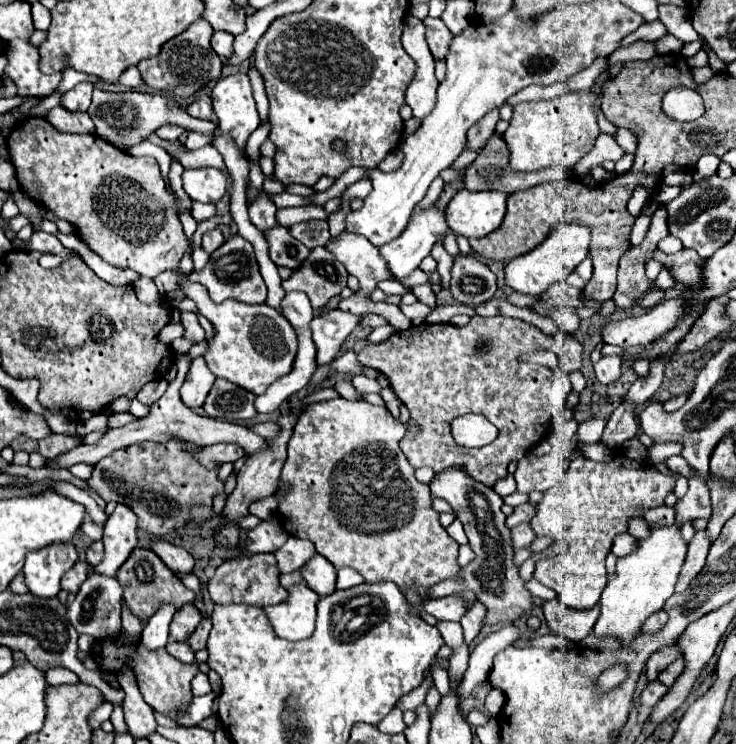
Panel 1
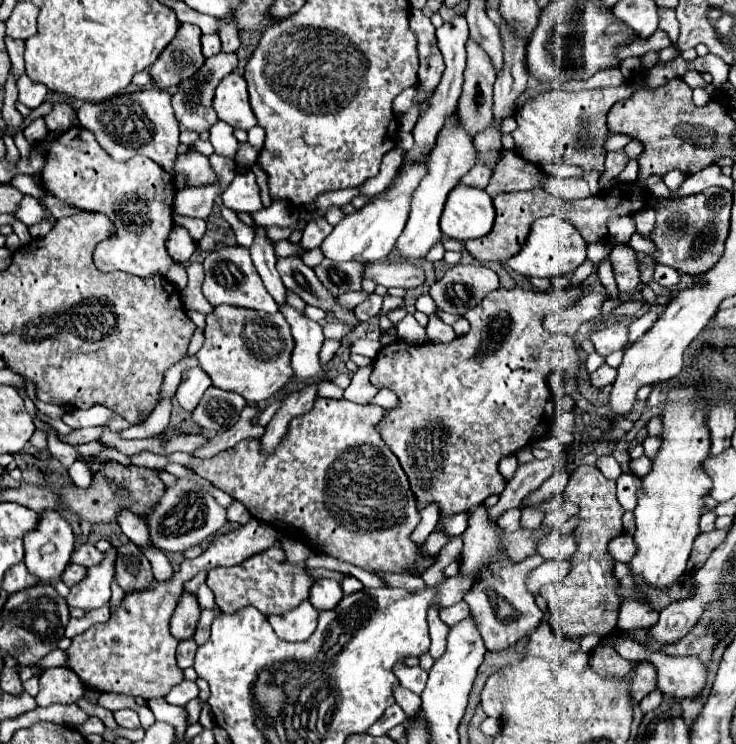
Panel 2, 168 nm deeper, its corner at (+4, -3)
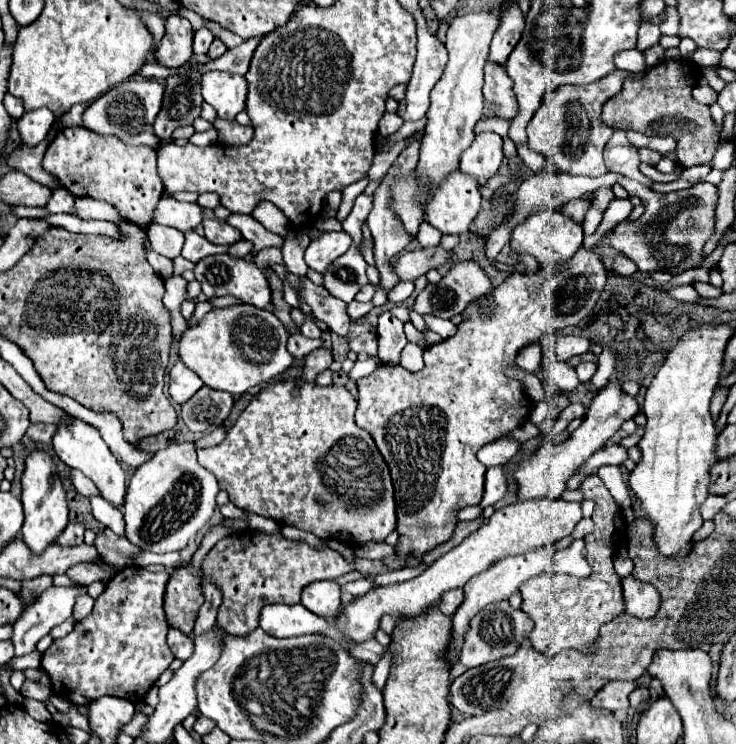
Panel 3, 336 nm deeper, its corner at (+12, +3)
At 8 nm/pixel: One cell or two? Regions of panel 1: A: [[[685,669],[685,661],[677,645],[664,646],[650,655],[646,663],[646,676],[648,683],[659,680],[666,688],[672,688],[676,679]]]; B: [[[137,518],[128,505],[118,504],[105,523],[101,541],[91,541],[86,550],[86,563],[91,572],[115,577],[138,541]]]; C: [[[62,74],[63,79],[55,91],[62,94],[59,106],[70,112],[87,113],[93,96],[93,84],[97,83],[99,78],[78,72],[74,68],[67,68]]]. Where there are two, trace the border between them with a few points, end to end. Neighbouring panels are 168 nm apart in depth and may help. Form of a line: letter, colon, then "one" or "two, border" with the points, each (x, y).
A: two, border (680, 652), (668, 665), (657, 678)
B: two, border (101, 541), (103, 547), (102, 558), (96, 564), (90, 566)
C: two, border (92, 84), (89, 81), (83, 80), (62, 94)

